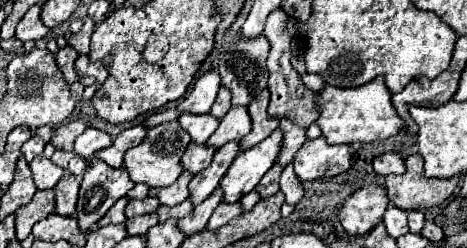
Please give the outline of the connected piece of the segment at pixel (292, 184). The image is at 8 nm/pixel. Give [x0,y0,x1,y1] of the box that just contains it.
[279,164,303,204]

